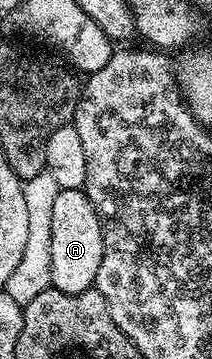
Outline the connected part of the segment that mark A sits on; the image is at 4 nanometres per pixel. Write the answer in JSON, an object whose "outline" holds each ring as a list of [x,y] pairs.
{"outline":[[[85,189],[59,190],[52,207],[52,280],[53,289],[75,294],[94,286],[104,256],[104,236],[92,200]]]}

